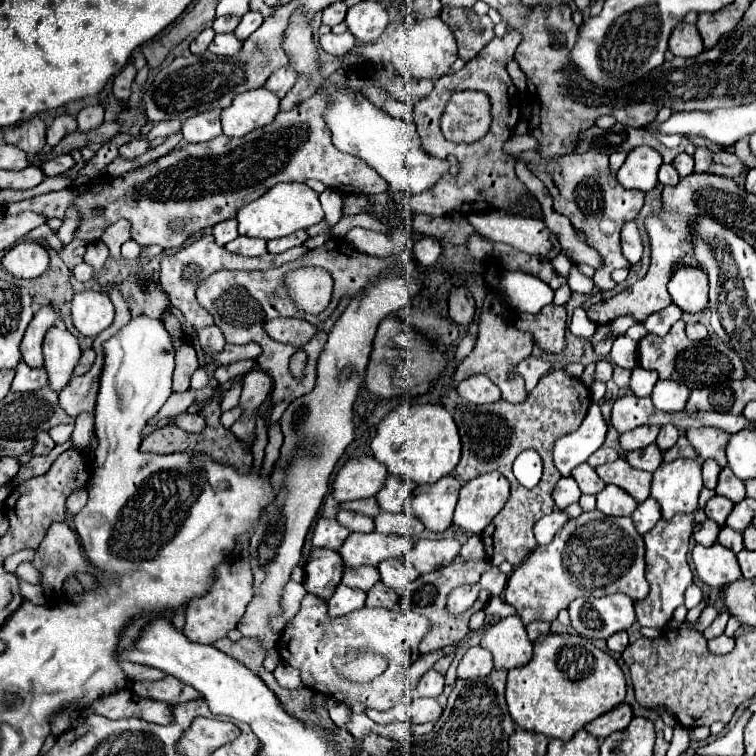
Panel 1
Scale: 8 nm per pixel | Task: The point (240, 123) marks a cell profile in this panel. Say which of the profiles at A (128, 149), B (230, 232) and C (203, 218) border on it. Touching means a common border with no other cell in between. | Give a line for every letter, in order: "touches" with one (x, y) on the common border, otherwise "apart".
A: apart
B: apart
C: touches (252, 130)

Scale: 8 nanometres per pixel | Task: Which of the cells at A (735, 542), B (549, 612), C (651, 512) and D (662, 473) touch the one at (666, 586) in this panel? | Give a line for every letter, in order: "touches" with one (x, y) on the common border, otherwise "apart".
A: apart
B: touches (644, 571)
C: touches (653, 527)
D: touches (677, 514)

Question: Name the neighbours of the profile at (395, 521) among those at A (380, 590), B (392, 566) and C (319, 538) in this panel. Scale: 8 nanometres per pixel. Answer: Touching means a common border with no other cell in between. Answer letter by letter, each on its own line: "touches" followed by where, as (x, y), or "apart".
A: apart
B: apart
C: apart

